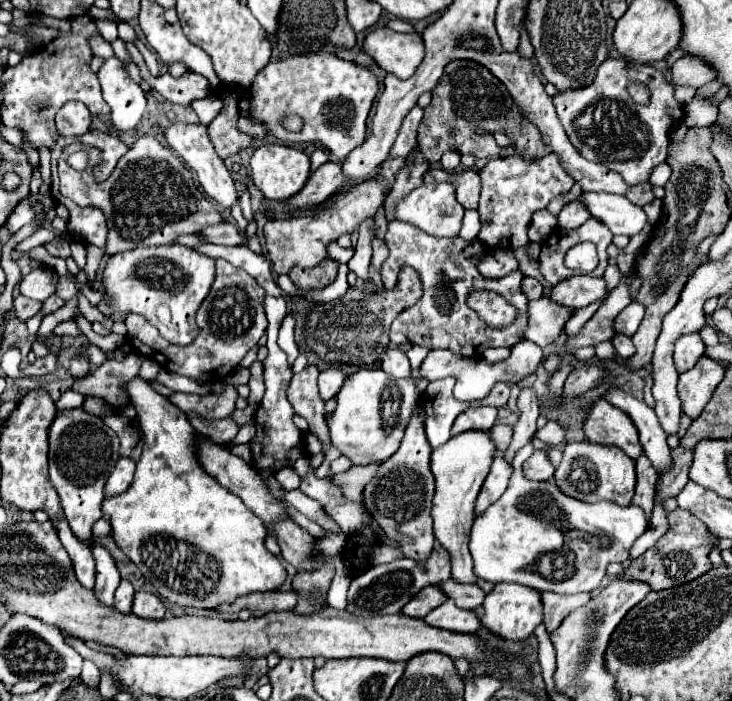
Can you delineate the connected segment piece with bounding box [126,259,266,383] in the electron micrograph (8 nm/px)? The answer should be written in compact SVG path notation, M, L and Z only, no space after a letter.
M218 259L216 281L210 289L210 295L204 299L202 307L196 313L196 323L200 333L188 349L182 345L168 343L164 337L160 337L158 329L152 327L138 313L128 313L126 341L132 345L134 351L156 361L166 371L190 377L198 383L214 383L226 379L266 331L264 291L260 291L260 287L254 283L254 279L250 279L250 275L246 275L246 271L232 267L224 259Z

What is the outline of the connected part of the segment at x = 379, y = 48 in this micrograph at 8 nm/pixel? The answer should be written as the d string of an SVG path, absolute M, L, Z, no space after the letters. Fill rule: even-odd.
M382 27L364 39L364 51L386 73L394 73L398 79L408 79L424 59L424 41L418 33L396 33Z

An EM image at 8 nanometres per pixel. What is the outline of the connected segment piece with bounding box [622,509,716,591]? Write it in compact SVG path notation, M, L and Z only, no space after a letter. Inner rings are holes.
M676 509L668 513L668 531L658 539L656 545L652 545L644 555L640 555L636 561L630 563L630 567L622 573L622 579L648 583L652 591L672 589L672 587L690 583L692 579L712 569L708 553L714 547L716 547L716 541L708 535L706 525L694 515L690 515L688 511Z

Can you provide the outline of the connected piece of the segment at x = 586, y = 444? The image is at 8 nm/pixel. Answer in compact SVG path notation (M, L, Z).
M574 441L564 447L562 463L554 473L556 487L578 501L584 503L598 503L598 501L612 501L620 507L630 505L636 487L636 461L630 459L618 447L606 447L592 441Z

